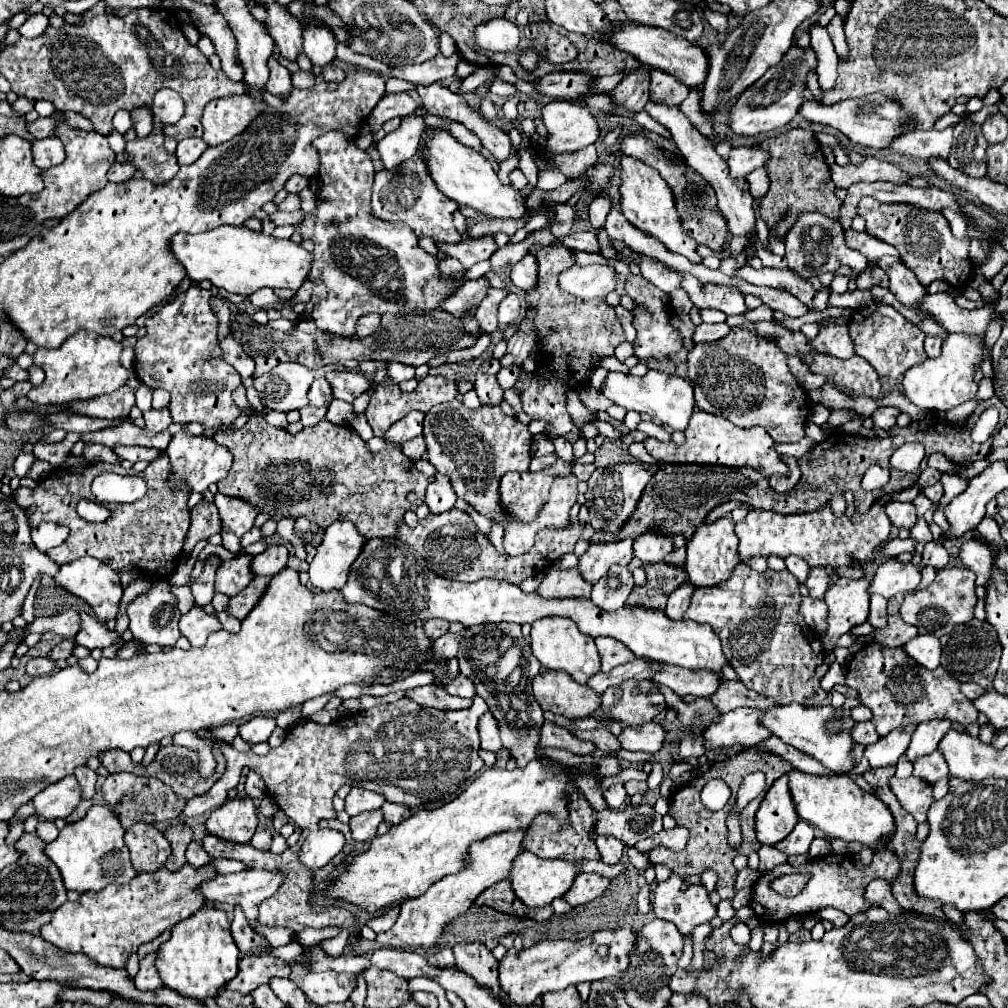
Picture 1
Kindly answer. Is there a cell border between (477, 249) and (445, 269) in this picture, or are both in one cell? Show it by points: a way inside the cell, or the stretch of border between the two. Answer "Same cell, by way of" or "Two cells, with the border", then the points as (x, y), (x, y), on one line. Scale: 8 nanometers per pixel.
Two cells, with the border (446, 256), (457, 258), (462, 263), (462, 266), (464, 266), (465, 271)

